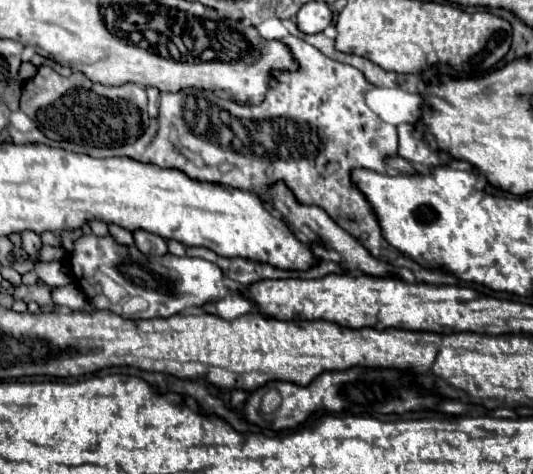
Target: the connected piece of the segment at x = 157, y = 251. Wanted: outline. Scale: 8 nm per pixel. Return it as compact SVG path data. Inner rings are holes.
M138 229L134 231L134 243L136 247L146 253L146 255L166 255L168 253L168 247L166 247L166 241L154 233L148 233L144 229Z

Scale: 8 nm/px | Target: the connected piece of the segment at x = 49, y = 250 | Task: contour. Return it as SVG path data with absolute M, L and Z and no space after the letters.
M43 245L39 251L40 262L51 262L61 260L66 255L66 250L63 247L52 247Z

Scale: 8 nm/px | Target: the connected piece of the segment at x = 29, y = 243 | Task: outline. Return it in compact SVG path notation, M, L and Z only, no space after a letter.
M22 231L20 237L22 237L22 247L24 247L24 251L26 251L26 253L30 255L30 259L36 263L36 261L38 261L38 259L36 259L36 253L38 253L38 249L40 249L40 245L42 245L40 237L38 237L34 231Z

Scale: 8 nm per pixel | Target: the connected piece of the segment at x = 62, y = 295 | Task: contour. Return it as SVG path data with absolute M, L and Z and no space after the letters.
M68 283L68 285L62 285L62 287L54 287L52 289L52 301L58 303L58 305L66 305L72 311L80 311L80 309L86 307L86 297L74 283Z

